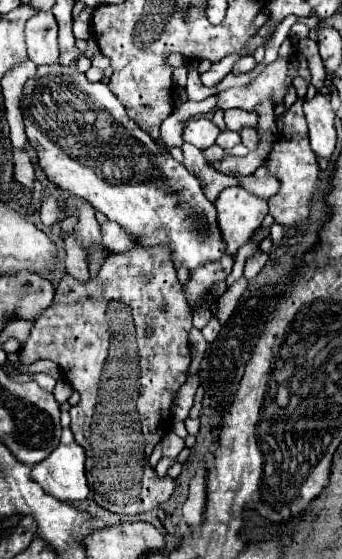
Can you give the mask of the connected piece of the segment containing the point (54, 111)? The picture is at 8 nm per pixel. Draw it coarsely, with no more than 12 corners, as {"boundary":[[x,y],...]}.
{"boundary":[[75,65],[23,85],[55,187],[191,271],[223,255],[199,181]]}

